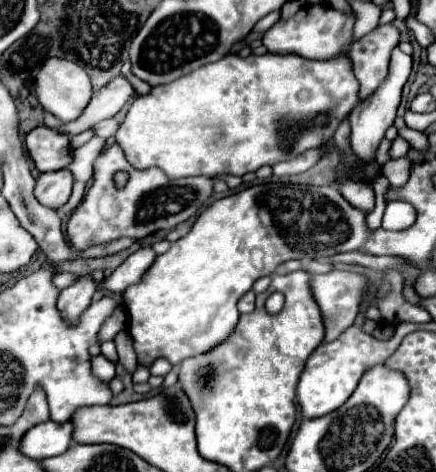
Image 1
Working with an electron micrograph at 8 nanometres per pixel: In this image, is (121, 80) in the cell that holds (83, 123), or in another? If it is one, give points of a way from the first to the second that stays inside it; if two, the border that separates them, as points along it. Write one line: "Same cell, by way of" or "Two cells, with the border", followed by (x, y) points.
Same cell, by way of (108, 106)

